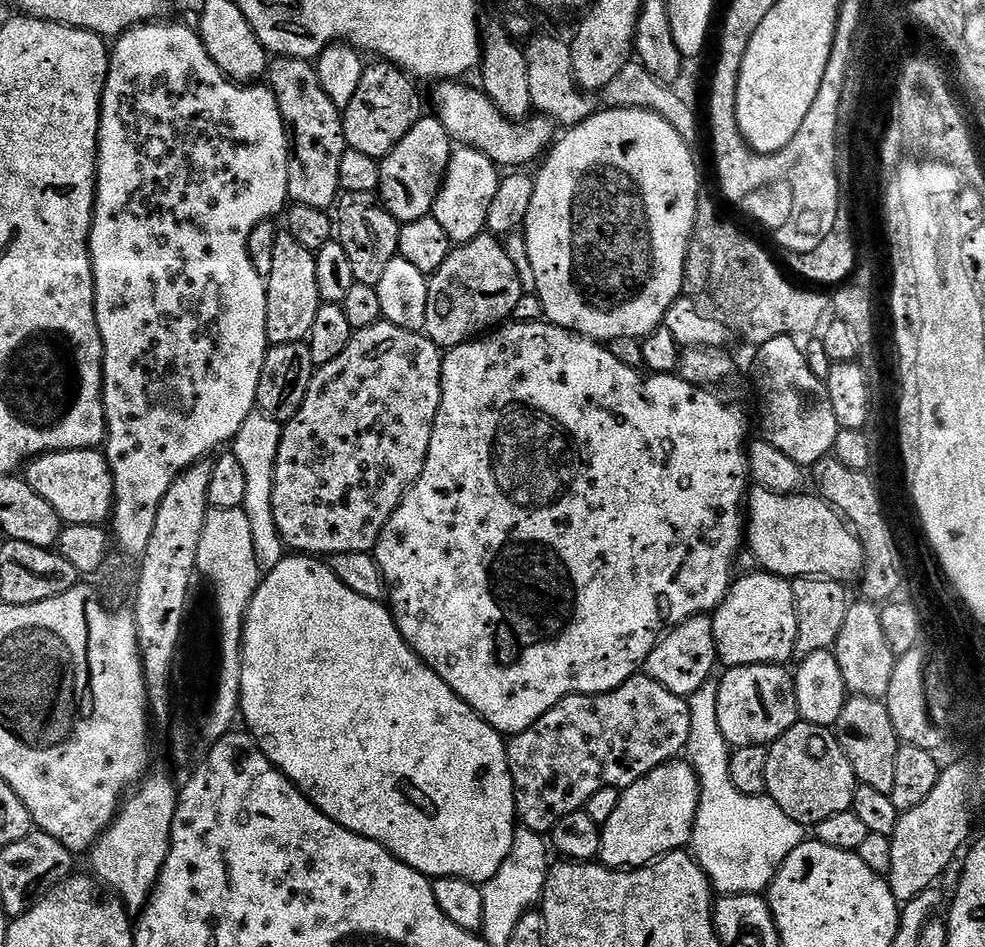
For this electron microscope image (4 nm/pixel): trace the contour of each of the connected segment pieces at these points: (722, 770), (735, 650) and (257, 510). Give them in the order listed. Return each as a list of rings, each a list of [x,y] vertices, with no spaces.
[[[710,686],[701,687],[700,691],[691,697],[692,709],[692,743],[690,745],[690,763],[696,769],[696,775],[700,782],[700,801],[696,804],[696,817],[692,823],[692,839],[690,852],[697,864],[708,877],[711,887],[720,894],[760,894],[767,889],[776,876],[776,869],[784,863],[784,860],[805,839],[806,832],[800,821],[796,820],[782,806],[778,806],[775,800],[767,794],[751,796],[738,786],[734,786],[730,775],[730,762],[733,749],[728,739],[722,734],[722,726],[718,726],[718,714],[716,713],[716,688]]]
[[[756,570],[753,576],[744,576],[733,583],[725,601],[716,609],[712,632],[716,635],[716,648],[725,660],[725,665],[779,664],[787,665],[792,655],[797,655],[800,642],[801,611],[798,607],[798,592],[787,579]]]
[[[253,414],[250,418],[246,418],[242,430],[234,441],[234,454],[246,470],[246,498],[242,507],[248,515],[254,534],[254,554],[265,573],[272,572],[274,566],[278,566],[278,562],[282,562],[286,555],[286,545],[276,529],[272,509],[272,479],[276,473],[278,446],[282,442],[283,433],[282,425],[274,418],[263,414]]]

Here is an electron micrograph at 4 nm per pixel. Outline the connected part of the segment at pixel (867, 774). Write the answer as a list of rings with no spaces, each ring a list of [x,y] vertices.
[[[852,694],[845,700],[839,718],[836,719],[834,731],[836,741],[842,746],[846,758],[850,758],[850,766],[854,766],[856,779],[860,784],[868,784],[879,792],[892,793],[894,790],[894,762],[898,758],[898,750],[902,741],[896,734],[896,723],[892,721],[892,714],[883,699],[875,700],[872,694]]]

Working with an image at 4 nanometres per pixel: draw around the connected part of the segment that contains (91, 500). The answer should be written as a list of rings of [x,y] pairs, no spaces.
[[[75,448],[69,452],[46,452],[27,465],[29,486],[59,514],[65,525],[103,525],[114,511],[112,466],[103,451]]]

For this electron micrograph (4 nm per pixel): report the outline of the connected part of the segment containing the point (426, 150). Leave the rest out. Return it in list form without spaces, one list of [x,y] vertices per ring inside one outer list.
[[[424,114],[406,138],[402,138],[402,142],[388,153],[382,164],[383,175],[401,184],[405,192],[398,193],[392,200],[391,207],[399,221],[420,222],[425,219],[424,215],[427,217],[431,213],[434,197],[441,187],[453,151],[454,141],[439,116]]]

